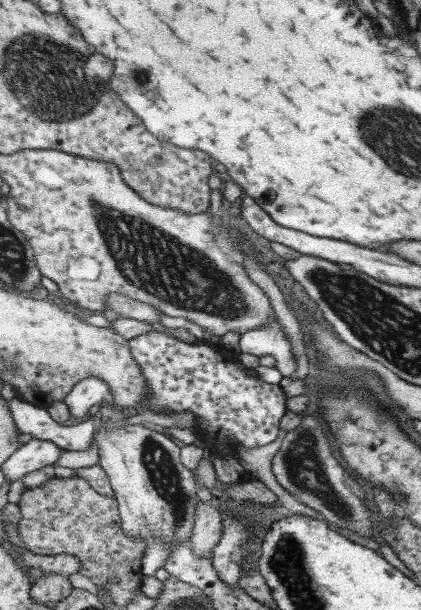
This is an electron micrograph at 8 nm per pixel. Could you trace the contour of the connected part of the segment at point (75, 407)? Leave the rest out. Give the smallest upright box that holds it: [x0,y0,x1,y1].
[64,376,115,418]

